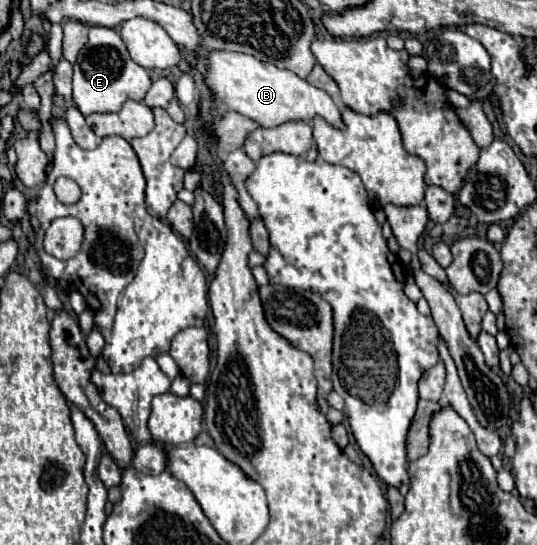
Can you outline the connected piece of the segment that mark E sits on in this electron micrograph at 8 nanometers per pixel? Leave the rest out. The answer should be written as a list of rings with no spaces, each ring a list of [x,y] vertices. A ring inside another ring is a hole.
[[[89,27],[89,43],[79,51],[73,65],[73,101],[77,109],[85,117],[91,113],[117,113],[127,99],[143,101],[149,87],[151,77],[129,57],[119,33],[109,27]]]

